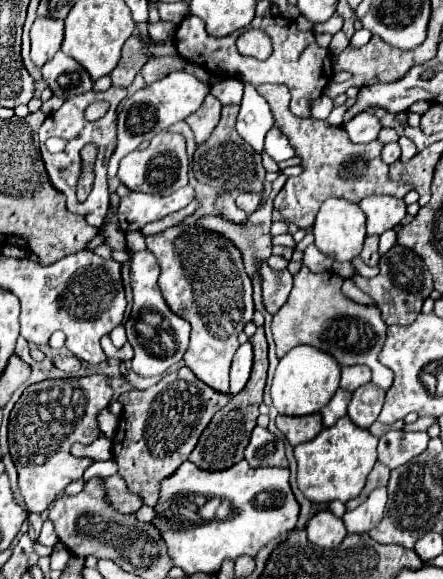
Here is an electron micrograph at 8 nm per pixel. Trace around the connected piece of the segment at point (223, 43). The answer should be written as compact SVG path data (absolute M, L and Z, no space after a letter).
M186 16L174 34L174 44L176 50L182 58L206 68L208 72L214 74L226 74L226 78L238 76L242 82L252 84L254 88L260 84L286 84L292 100L290 100L290 112L296 116L310 116L310 102L316 100L328 80L332 78L332 62L330 62L330 50L318 48L314 42L312 32L300 32L296 28L294 20L282 18L282 16L264 16L264 18L254 18L248 28L258 28L266 32L272 40L272 54L268 60L258 60L252 56L242 56L236 50L236 38L240 32L234 32L224 38L214 38L206 34L204 24L196 16Z

